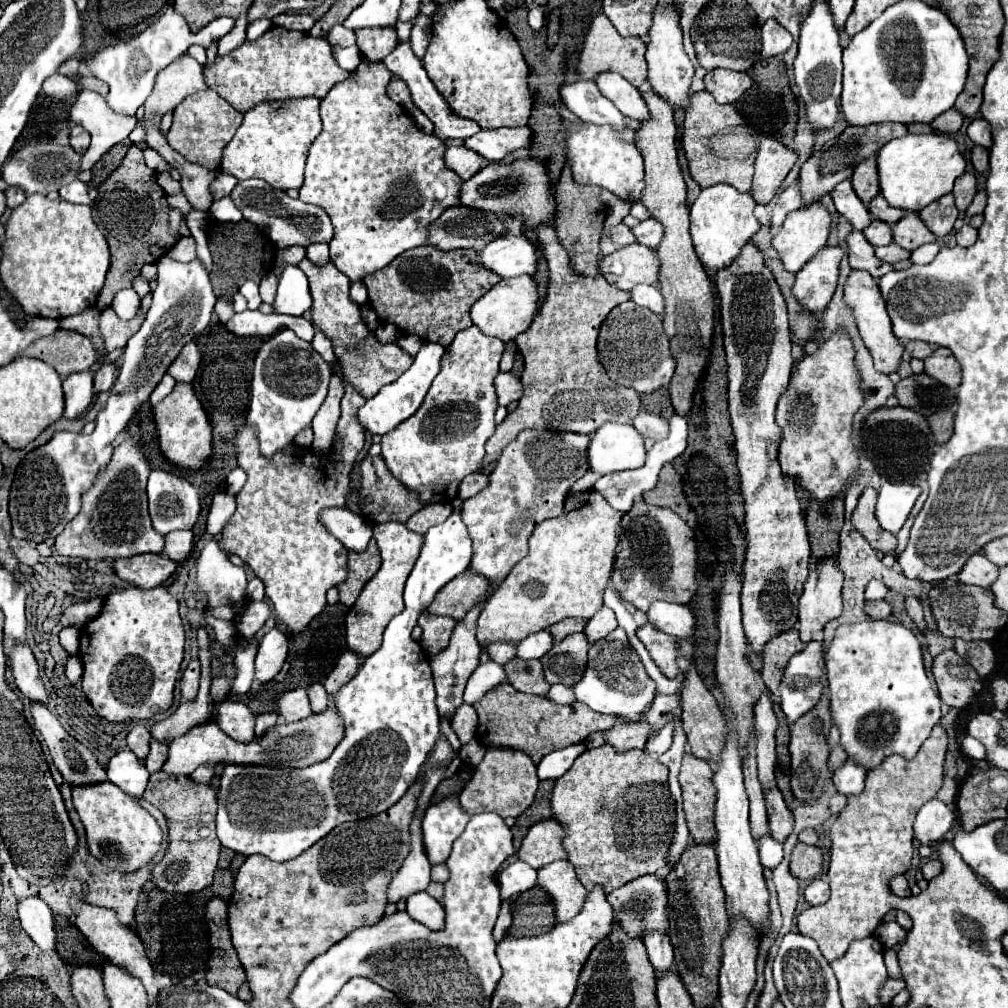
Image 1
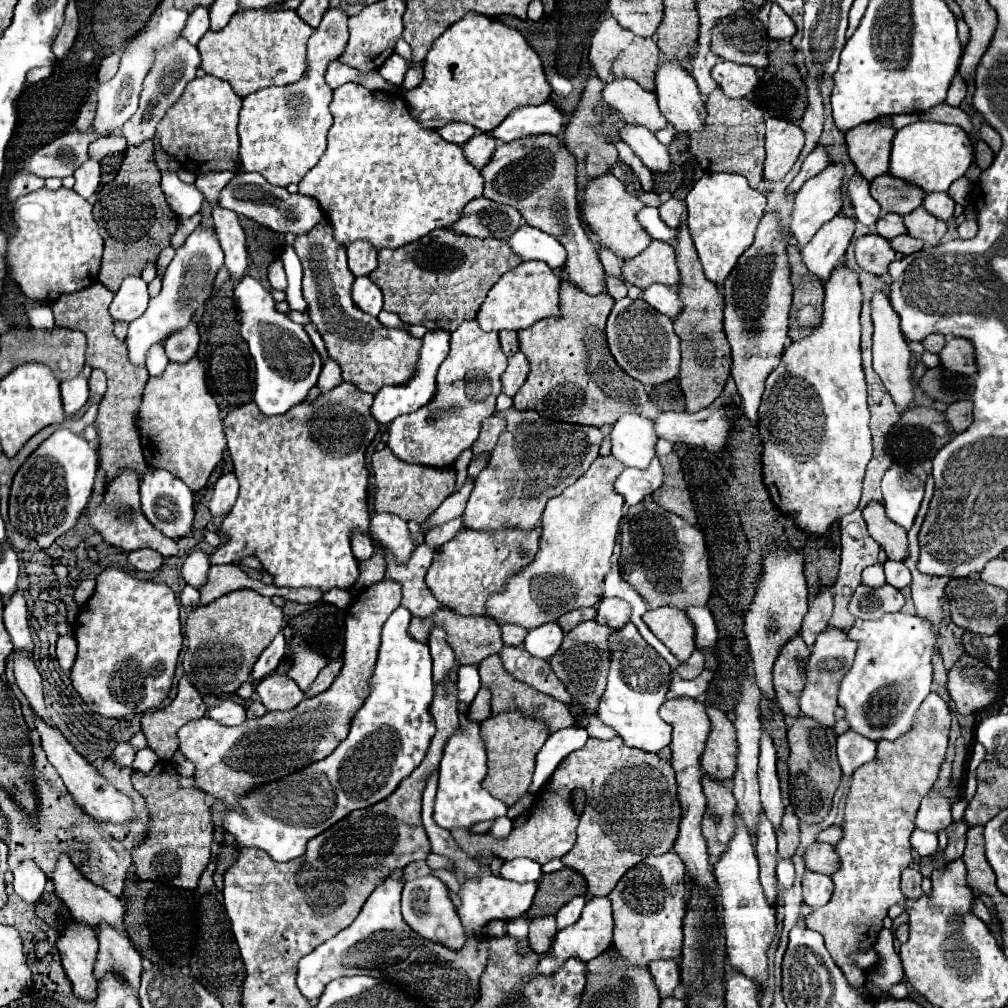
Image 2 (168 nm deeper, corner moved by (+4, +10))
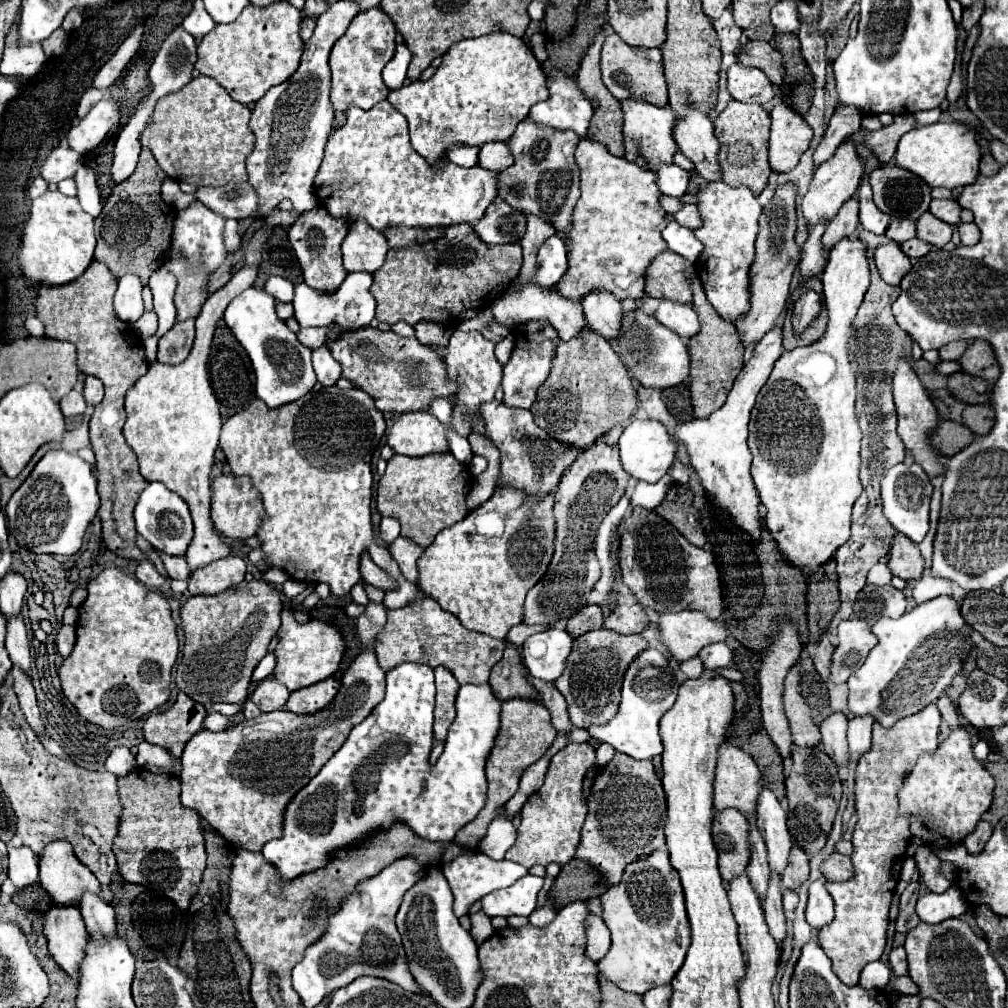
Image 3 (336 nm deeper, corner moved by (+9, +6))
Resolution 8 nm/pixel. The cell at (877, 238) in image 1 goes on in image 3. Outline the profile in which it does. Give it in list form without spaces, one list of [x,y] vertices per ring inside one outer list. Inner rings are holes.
[[[908,218],[892,220],[886,228],[886,236],[896,244],[902,244],[902,242],[914,238],[916,236],[916,220],[908,220]]]

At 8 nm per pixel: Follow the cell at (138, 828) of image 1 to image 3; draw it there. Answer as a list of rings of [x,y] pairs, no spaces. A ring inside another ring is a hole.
[[[12,668],[12,674],[14,674],[14,692],[20,700],[20,708],[30,724],[30,728],[36,732],[38,738],[42,738],[46,734],[46,726],[44,722],[40,720],[40,710],[38,710],[38,704],[36,704],[36,694],[34,694],[34,686],[30,682],[30,678],[20,672],[18,668]]]

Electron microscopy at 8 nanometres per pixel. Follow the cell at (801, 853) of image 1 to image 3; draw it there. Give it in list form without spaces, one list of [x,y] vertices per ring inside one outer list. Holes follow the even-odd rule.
[[[834,852],[820,864],[820,870],[828,882],[844,882],[852,876],[852,862],[848,856]]]

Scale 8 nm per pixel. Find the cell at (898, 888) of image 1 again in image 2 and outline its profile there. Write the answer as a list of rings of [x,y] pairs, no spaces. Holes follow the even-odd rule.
[[[907,868],[903,870],[903,876],[901,876],[901,890],[905,894],[905,898],[909,900],[917,900],[923,896],[923,890],[921,890],[921,872],[915,870],[915,868]]]

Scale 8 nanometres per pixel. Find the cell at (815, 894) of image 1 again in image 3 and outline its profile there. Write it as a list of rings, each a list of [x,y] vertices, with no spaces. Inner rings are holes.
[[[818,878],[808,888],[808,904],[806,904],[806,922],[812,928],[822,928],[824,924],[832,922],[834,918],[834,902],[832,896],[826,892],[824,880]]]

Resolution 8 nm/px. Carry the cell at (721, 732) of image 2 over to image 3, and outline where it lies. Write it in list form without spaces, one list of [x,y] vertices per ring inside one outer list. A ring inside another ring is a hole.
[[[722,742],[714,776],[714,808],[736,808],[750,814],[756,810],[760,788],[760,770],[754,764],[754,758],[744,750]]]

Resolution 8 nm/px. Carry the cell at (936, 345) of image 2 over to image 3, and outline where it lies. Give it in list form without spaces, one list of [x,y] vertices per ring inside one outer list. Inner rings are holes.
[[[960,340],[960,342],[948,342],[948,344],[944,344],[938,350],[938,354],[940,354],[942,360],[956,360],[966,350],[966,346],[968,346],[968,342],[964,342],[964,340]]]

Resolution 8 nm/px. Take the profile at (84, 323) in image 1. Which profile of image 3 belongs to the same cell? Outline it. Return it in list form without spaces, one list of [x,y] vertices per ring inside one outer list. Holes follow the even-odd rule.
[[[92,262],[82,278],[66,286],[40,286],[36,300],[36,316],[46,326],[46,336],[56,340],[68,340],[76,344],[78,350],[78,368],[84,374],[92,374],[104,382],[106,394],[104,400],[94,406],[90,420],[90,444],[96,456],[96,478],[100,494],[98,516],[102,520],[102,538],[108,550],[124,558],[142,560],[144,554],[136,546],[136,528],[132,510],[138,502],[138,496],[148,486],[138,470],[138,460],[132,448],[122,436],[122,426],[126,420],[124,414],[124,396],[134,386],[134,382],[146,374],[148,364],[142,358],[142,342],[128,328],[112,308],[112,298],[118,282],[112,278],[108,268],[100,262]],[[132,338],[132,342],[130,342]],[[132,344],[132,346],[130,346]]]

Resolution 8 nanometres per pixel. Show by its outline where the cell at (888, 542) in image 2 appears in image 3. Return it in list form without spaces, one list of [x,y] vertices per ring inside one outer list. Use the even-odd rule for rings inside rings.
[[[896,532],[892,536],[892,544],[890,544],[888,566],[894,576],[910,580],[910,578],[920,578],[924,560],[922,560],[916,544],[910,542],[906,536],[902,536],[900,532]]]

